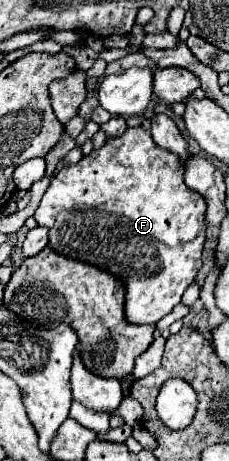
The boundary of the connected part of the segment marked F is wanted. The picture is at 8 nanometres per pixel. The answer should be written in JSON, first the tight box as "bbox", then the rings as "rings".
{"bbox":[35,128,207,324],"rings":[[[127,128],[121,136],[107,138],[103,148],[93,150],[77,164],[61,168],[49,182],[35,212],[37,224],[49,228],[51,250],[97,266],[123,282],[125,320],[129,324],[155,324],[169,314],[201,270],[207,206],[197,192],[185,186],[181,170],[177,156],[155,146],[149,130]]]}

